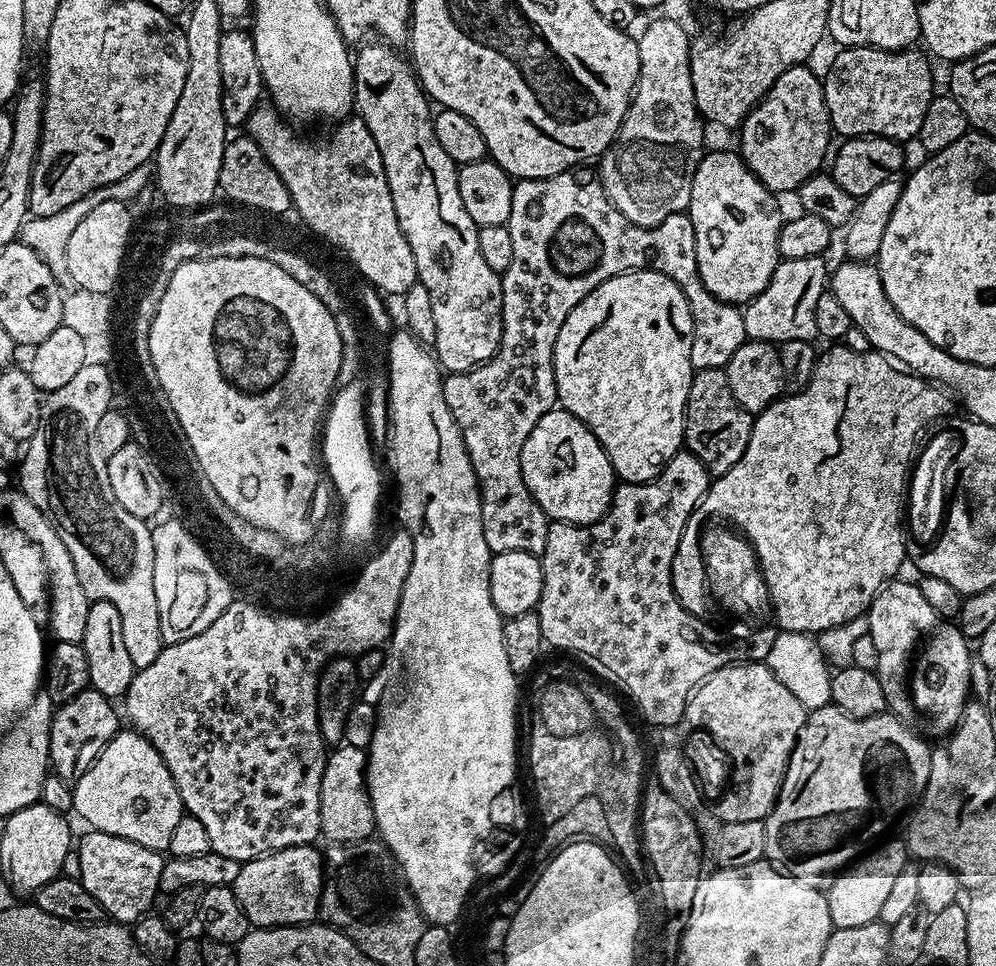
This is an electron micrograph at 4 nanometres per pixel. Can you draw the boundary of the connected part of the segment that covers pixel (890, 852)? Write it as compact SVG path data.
M903 839L883 844L879 845L881 848L877 852L869 851L867 854L861 855L851 866L845 867L831 881L833 884L826 888L833 928L866 926L879 921L884 901L898 879L899 871L910 862L908 845Z

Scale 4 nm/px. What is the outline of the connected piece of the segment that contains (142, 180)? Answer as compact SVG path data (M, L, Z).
M149 163L143 164L123 175L118 182L108 183L104 187L96 187L78 202L66 206L66 210L58 210L58 214L32 216L25 219L24 224L20 227L19 243L30 246L38 253L42 258L42 262L46 262L46 266L50 266L50 274L54 274L54 278L61 286L71 285L72 279L68 273L68 263L66 262L66 246L70 242L70 237L74 234L74 229L78 227L78 222L82 222L82 218L86 218L86 214L90 214L90 210L94 210L97 206L102 206L104 202L122 201L128 204L135 201L139 194L146 187L149 187L153 174L151 165Z

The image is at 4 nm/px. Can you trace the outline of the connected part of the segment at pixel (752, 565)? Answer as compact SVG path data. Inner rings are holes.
M720 524L703 529L700 535L700 556L702 572L706 574L711 592L722 599L723 606L730 613L744 620L756 618L760 620L758 622L765 621L762 619L771 615L771 600L760 573L756 552L740 533Z

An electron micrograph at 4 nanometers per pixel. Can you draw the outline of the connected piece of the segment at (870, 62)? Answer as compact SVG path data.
M881 48L840 50L828 73L822 76L828 121L837 137L884 136L897 142L915 141L919 137L922 118L926 118L926 106L930 106L934 89L929 57L923 51L916 51L887 52Z

